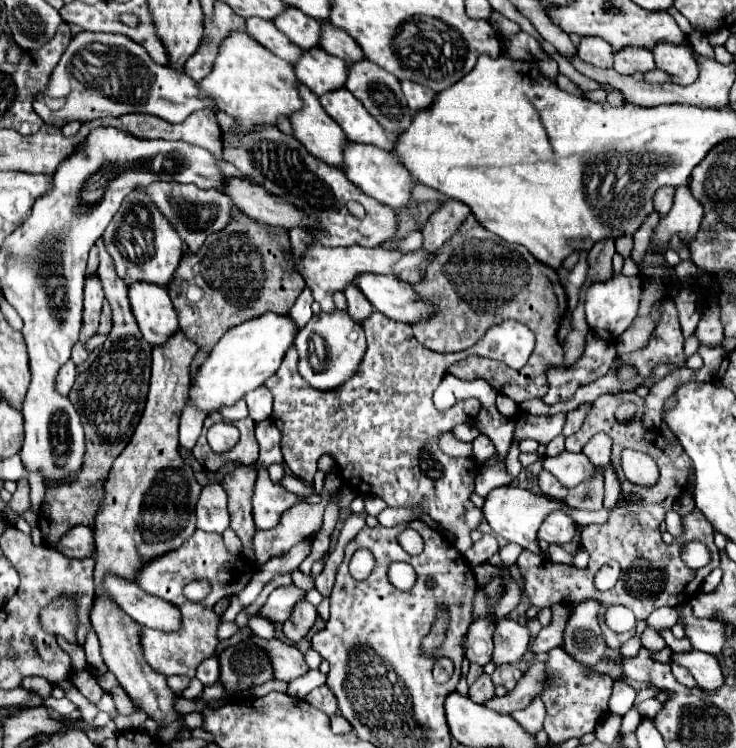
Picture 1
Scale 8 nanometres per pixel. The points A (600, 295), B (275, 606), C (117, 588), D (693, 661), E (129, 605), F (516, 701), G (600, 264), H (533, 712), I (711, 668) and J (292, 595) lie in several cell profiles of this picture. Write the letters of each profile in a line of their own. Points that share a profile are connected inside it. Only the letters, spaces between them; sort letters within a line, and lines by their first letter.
A
B J
C E
D I
F
G
H

